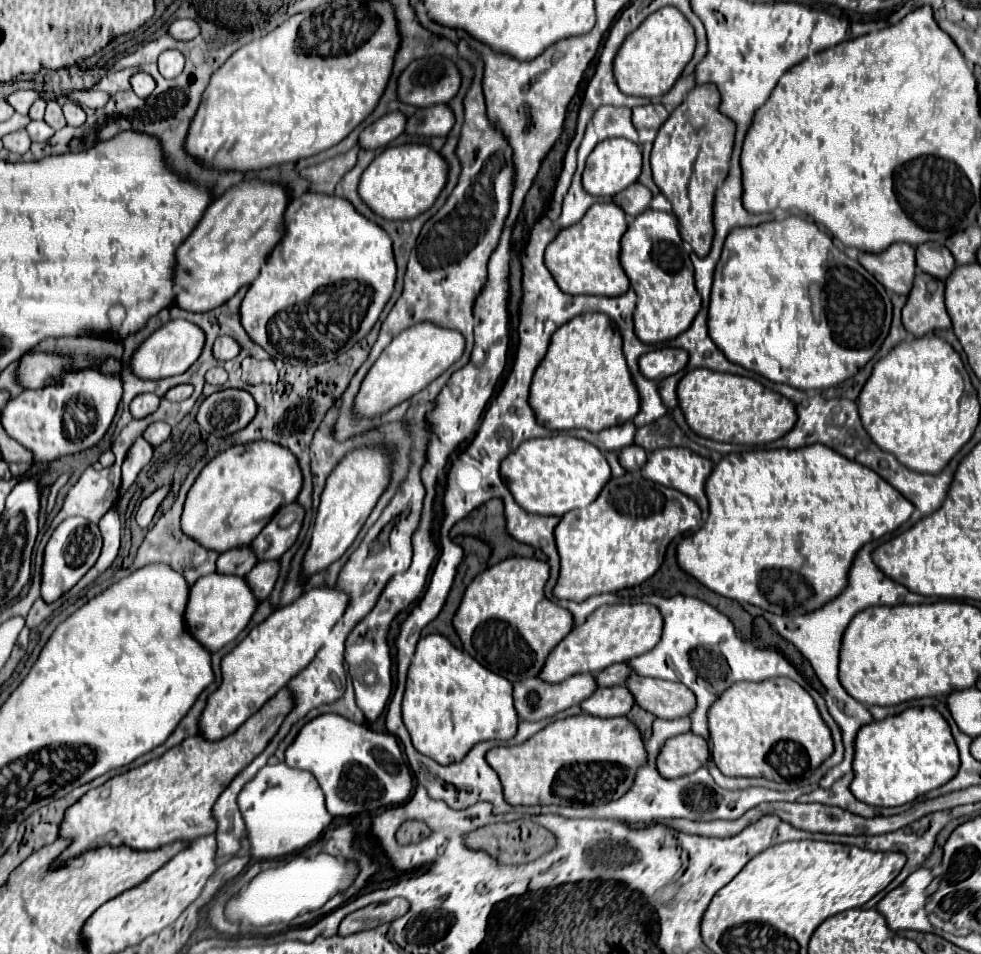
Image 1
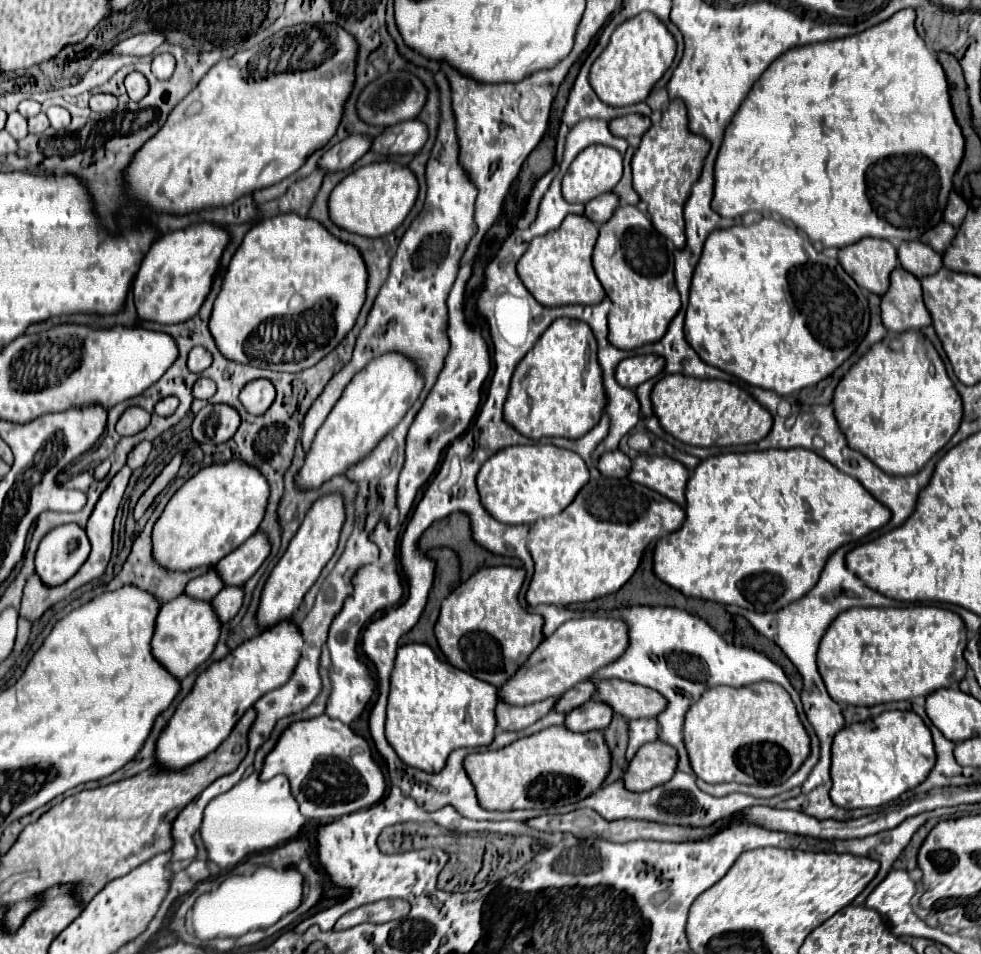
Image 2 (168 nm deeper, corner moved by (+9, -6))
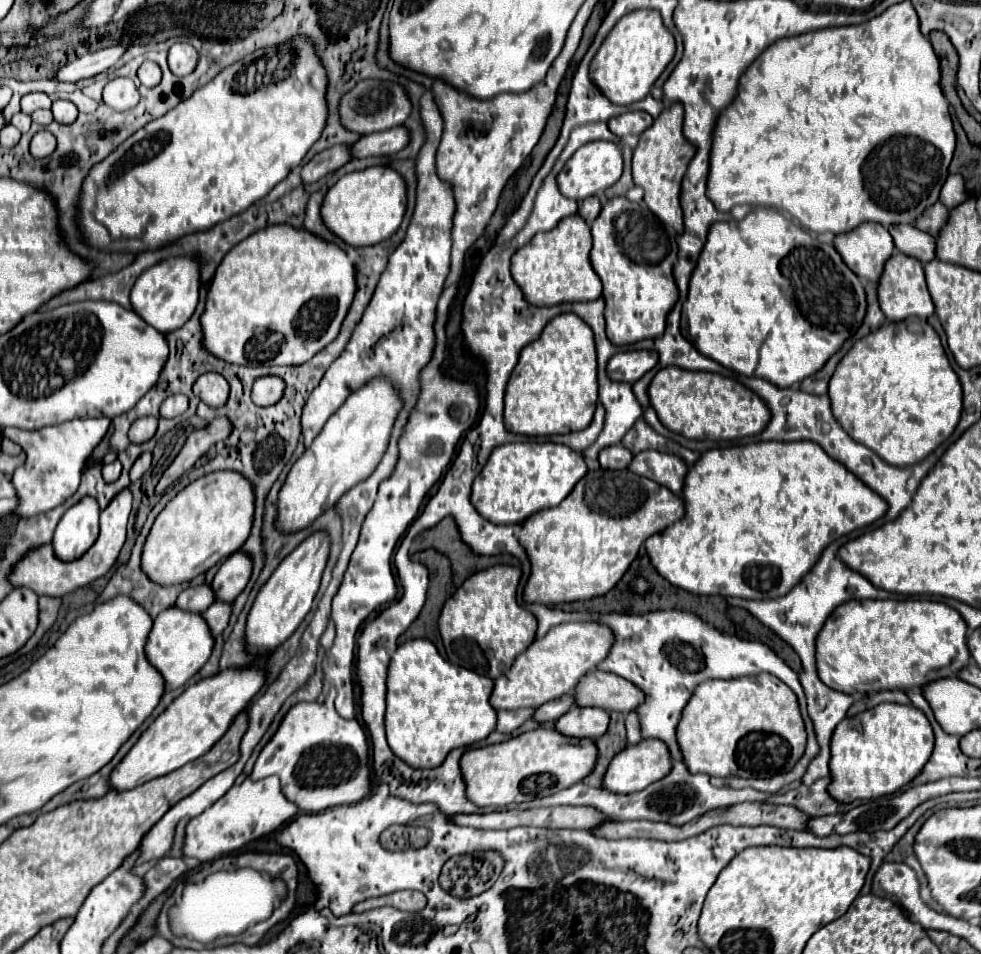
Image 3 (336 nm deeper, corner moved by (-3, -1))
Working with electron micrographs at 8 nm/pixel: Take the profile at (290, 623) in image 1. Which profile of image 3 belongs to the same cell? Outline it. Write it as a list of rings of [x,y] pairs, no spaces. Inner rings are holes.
[[[227,669],[209,679],[187,687],[137,739],[129,753],[113,767],[109,787],[115,791],[135,789],[155,777],[167,775],[185,763],[205,755],[217,739],[229,729],[237,713],[241,713],[255,693],[263,687],[265,673],[259,669]]]

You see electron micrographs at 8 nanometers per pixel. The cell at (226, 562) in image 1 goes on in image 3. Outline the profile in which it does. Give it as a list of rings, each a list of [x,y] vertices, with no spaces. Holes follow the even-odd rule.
[[[197,585],[197,587],[189,587],[189,589],[181,591],[175,607],[181,611],[189,611],[189,613],[203,613],[213,601],[215,601],[215,597],[213,597],[211,587]]]

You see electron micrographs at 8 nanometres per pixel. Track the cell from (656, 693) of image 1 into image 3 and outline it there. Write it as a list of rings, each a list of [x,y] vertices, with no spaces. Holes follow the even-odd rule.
[[[599,669],[589,671],[589,675],[577,683],[573,695],[577,695],[577,707],[601,707],[619,713],[629,713],[643,701],[643,693],[633,683]]]

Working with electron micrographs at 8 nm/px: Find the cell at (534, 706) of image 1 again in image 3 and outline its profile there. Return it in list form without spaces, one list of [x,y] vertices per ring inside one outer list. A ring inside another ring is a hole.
[[[517,709],[517,711],[497,711],[497,727],[499,733],[513,733],[519,725],[533,717],[533,709]]]

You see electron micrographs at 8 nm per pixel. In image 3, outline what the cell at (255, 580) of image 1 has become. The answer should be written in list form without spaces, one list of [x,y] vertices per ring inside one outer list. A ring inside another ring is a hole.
[[[215,601],[213,607],[209,607],[207,611],[201,613],[201,617],[209,625],[213,637],[217,637],[227,627],[229,615],[231,615],[231,605],[229,603],[221,603],[221,601]]]

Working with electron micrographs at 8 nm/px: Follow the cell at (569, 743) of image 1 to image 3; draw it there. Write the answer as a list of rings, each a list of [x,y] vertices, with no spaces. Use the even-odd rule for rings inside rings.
[[[537,727],[495,745],[467,749],[461,755],[459,767],[467,799],[477,807],[507,807],[571,787],[593,771],[595,759],[597,747],[591,739],[569,739],[555,729]]]

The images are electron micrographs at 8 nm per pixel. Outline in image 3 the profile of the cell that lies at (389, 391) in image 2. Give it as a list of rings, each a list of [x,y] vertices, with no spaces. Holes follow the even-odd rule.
[[[373,379],[365,387],[357,389],[325,423],[311,447],[291,467],[279,497],[275,529],[279,533],[297,533],[311,527],[313,521],[327,509],[335,507],[349,487],[367,479],[369,473],[381,461],[387,449],[389,433],[395,417],[401,409],[401,399],[393,391],[387,379]]]

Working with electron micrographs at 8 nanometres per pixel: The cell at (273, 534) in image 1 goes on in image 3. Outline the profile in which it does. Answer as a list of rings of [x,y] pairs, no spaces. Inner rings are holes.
[[[237,551],[231,557],[227,557],[227,561],[219,567],[217,575],[211,581],[213,593],[217,595],[215,601],[223,601],[223,603],[231,603],[247,585],[251,577],[251,559]]]

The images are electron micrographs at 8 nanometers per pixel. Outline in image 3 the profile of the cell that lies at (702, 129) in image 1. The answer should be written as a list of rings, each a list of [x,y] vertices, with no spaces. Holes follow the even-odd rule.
[[[673,103],[671,107],[663,109],[661,115],[653,121],[649,129],[645,129],[639,135],[639,143],[633,149],[633,183],[643,187],[645,195],[643,201],[647,207],[667,225],[671,225],[677,233],[683,229],[683,211],[679,205],[679,191],[681,191],[681,179],[689,165],[689,161],[695,155],[695,147],[683,137],[683,105]]]

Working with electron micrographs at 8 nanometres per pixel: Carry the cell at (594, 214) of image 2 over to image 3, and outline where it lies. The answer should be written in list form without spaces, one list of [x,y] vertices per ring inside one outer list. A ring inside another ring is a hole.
[[[589,197],[589,199],[583,199],[579,203],[579,211],[577,215],[581,215],[581,219],[585,219],[585,223],[593,223],[593,219],[599,215],[601,211],[601,203],[597,197]]]

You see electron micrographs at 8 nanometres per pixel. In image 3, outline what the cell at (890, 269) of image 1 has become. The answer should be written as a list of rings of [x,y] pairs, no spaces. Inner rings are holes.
[[[861,223],[849,235],[835,235],[833,247],[845,265],[863,281],[879,281],[885,261],[893,255],[893,239],[879,223]]]

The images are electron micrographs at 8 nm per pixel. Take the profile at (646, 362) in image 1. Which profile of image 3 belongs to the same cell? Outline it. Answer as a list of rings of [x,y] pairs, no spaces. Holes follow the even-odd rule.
[[[623,351],[615,353],[613,359],[607,363],[607,375],[619,383],[635,383],[641,379],[649,369],[657,365],[655,351]]]

